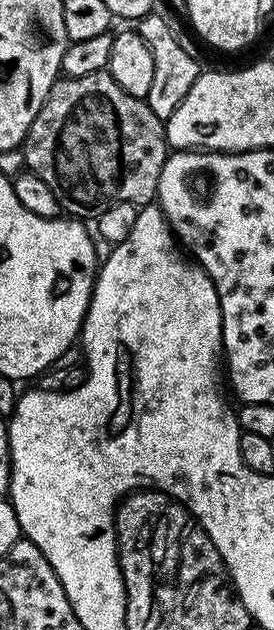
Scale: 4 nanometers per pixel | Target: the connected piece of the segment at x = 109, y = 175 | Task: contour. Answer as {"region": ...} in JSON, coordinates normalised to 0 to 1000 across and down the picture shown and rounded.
{"region":[[[380,111],[314,121],[285,121],[281,124],[223,121],[208,124],[204,132],[182,140],[139,184],[124,184],[124,197],[109,197],[102,214],[84,222],[80,237],[91,248],[91,265],[113,275],[131,276],[139,286],[168,286],[168,292],[182,292],[182,305],[197,305],[197,311],[212,311],[223,335],[281,349],[347,349],[365,344],[372,337],[387,337],[387,330],[449,321],[489,324],[500,330],[551,327],[573,319],[577,279],[591,279],[591,260],[609,254],[620,243],[613,219],[599,214],[602,198],[602,189],[562,184],[562,178],[547,178],[529,157],[474,152],[474,146],[431,140],[420,127]]]}

